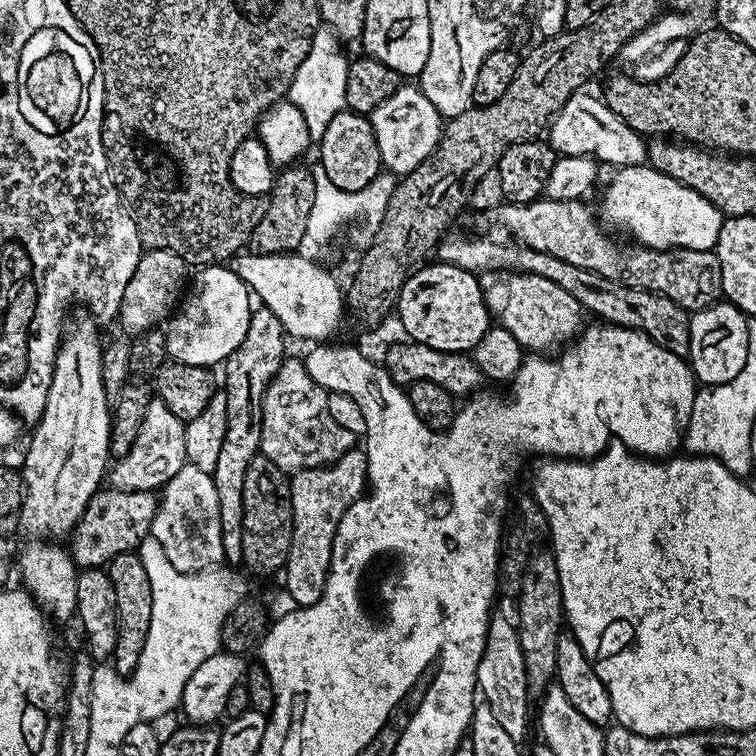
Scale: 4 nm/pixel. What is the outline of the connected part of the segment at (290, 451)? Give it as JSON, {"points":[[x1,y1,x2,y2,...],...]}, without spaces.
{"points":[[287,357,281,364,278,374,268,384,260,409,260,452,281,472,295,474,304,468,322,468,357,447,357,436,350,434,350,430,342,430,342,426,338,426,338,422,330,418,328,393,326,388,318,386,310,378,299,357,297,359]]}

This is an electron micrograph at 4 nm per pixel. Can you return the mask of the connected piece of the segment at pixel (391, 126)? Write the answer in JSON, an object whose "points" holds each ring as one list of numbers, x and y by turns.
{"points":[[401,86,382,106,370,114,374,138,378,142,380,163,389,173,397,177,414,171,438,146,442,131,442,117,439,110,422,94,419,87]]}

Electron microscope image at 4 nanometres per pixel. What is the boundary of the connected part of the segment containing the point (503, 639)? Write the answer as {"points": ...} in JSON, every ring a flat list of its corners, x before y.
{"points":[[499,610,491,613,488,622,488,637,482,658,476,667,476,687,483,703,490,706,502,730,517,742,523,741,528,732,528,700,530,693,526,682,526,662,520,645,517,625,512,624]]}

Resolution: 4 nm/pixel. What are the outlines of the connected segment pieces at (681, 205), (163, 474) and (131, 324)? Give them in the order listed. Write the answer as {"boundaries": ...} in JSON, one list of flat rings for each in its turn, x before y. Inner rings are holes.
{"boundaries":[[[651,166,620,168,617,173,598,207,605,221,608,219,616,228,625,228,636,239,633,241,645,248,715,249,725,217,702,194]],[[153,398,146,406,146,415,139,427,131,450,119,457,111,467,108,482,116,490,155,491,178,474,187,463,185,421,177,418,160,399]],[[154,248,145,251,134,271,134,276,126,285,126,292,122,296,119,310,118,324,121,324,128,334,150,332,157,326,163,325,173,315,177,305,181,303,182,293,189,279,188,272,190,276,189,265,185,264,184,259,178,254,170,250]]]}

